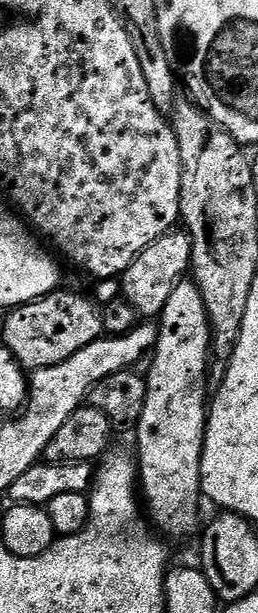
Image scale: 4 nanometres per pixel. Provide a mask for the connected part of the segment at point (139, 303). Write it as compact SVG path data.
M171 230L161 236L152 246L148 246L138 255L136 262L128 266L128 270L120 277L120 292L126 301L137 310L139 317L161 317L168 298L172 298L172 290L180 281L187 279L191 271L190 255L192 246L190 237L182 230Z

